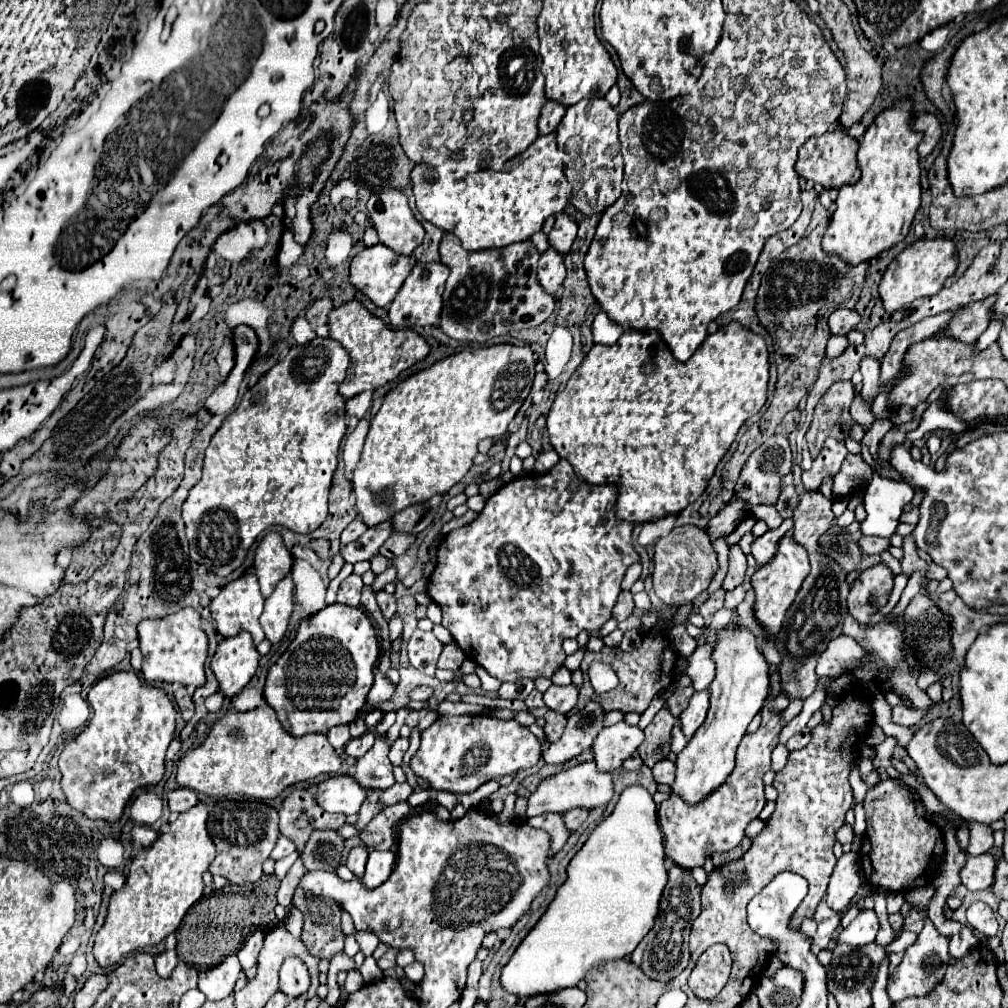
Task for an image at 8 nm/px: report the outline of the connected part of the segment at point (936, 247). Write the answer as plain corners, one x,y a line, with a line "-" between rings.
936,237
936,239
918,239
912,245
908,245
898,257
888,265
882,283
880,283
880,299
884,303
886,311
896,311
910,307
914,299
930,297
938,293
944,287
944,281
954,275
958,267
956,259
956,245
952,239

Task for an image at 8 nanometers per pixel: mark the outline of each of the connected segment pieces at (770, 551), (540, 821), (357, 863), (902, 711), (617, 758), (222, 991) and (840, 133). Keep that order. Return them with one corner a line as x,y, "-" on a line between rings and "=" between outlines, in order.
784,519
784,523
780,527
770,529
762,537
754,539
754,543
752,543
752,555
754,555
754,559
756,559
758,565
764,565
764,563
768,563
774,557
778,541
792,529
792,525
794,525
792,519
=
542,813
538,817
530,817
528,823
538,827
538,829
546,829
552,835
552,841
554,841
552,851
554,853
560,851
566,845
568,837
570,837
570,831
564,823
564,813
=
352,847
350,853
348,853
348,859
346,859
346,867
358,877
362,879
364,877
364,869
366,869
366,861
368,861
368,849
366,847
=
898,705
892,709
892,721
898,725
904,727
911,727
919,723
919,721
925,716
927,709
909,709
904,705
=
620,721
612,727
604,727
592,745
598,771
614,771
616,767
620,767
622,761
642,745
642,741
644,733
638,725
=
232,953
226,957
224,963
216,965
214,969
202,971
200,973
200,981
198,981
198,989
210,999
210,1001
218,1001
220,997
226,997
232,993
234,983
240,975
242,967
238,961
238,955
=
836,129
836,131
820,135
820,137
810,137
800,149
796,173
826,189
830,189
830,187
838,189
846,183
856,183
860,179
856,153
858,153
858,141
854,137
850,137
844,129

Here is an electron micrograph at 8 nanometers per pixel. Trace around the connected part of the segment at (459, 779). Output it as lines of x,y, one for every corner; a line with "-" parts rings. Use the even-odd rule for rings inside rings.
440,715
420,735
420,747
410,759
412,771
426,779
432,789
452,793
472,793
490,779
512,775
532,767
542,755
540,741
514,719
494,719
490,715

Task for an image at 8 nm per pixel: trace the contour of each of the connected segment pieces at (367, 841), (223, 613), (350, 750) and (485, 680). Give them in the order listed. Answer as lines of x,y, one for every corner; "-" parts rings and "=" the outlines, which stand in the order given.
400,801
396,805
384,807
362,831
360,839
368,849
380,849
386,851
394,847
394,831
400,821
404,821
410,815
410,805
406,801
=
244,573
224,585
220,595
212,599
210,611
220,635
234,637
244,629
252,633
256,645
264,641
264,631
258,621
264,611
264,597
254,573
=
370,731
370,733
364,733
362,737
356,737
356,739
352,739
348,745
346,745
346,753
350,755
350,757
362,757
370,747
374,745
374,733
=
476,667
476,675
480,677
480,681
482,681
482,689
484,691
498,691
498,687
502,685
502,681
498,679
498,677
492,677
484,667

